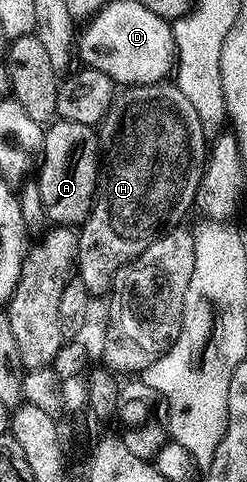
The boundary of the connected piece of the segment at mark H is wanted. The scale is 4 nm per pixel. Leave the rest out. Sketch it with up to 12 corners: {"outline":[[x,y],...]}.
{"outline":[[174,82],[133,84],[97,128],[77,276],[106,293],[182,225],[209,155]]}

